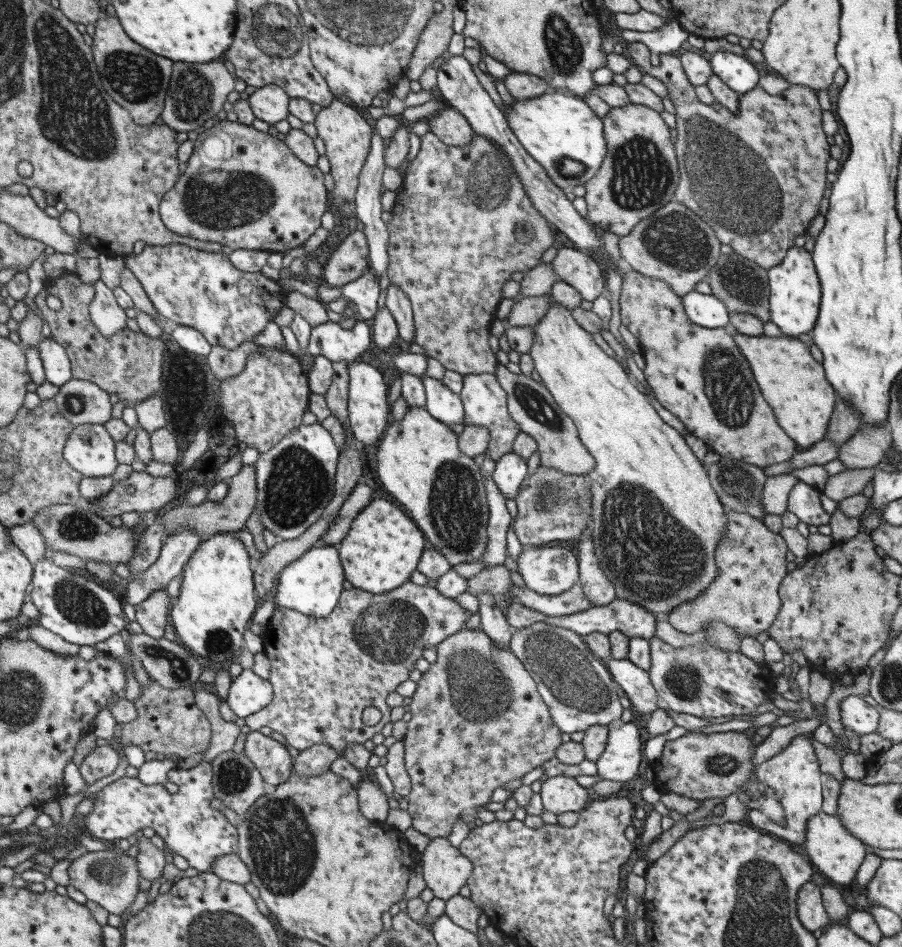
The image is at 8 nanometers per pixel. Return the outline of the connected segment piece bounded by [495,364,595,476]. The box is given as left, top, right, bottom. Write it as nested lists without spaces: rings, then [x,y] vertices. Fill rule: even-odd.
[[[502,364],[498,365],[495,375],[504,392],[507,393],[507,407],[511,417],[536,440],[541,466],[555,468],[567,474],[587,474],[594,470],[595,460],[581,443],[579,432],[573,420],[558,406],[550,392],[529,375],[514,374]]]

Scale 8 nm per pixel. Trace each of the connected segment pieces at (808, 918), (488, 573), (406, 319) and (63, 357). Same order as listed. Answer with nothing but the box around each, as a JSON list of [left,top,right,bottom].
[[797,880,831,931],[468,565,512,597],[385,283,415,344],[39,336,74,387]]

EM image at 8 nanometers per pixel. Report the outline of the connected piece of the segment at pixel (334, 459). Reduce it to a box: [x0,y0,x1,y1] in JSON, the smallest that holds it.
[255,422,340,540]

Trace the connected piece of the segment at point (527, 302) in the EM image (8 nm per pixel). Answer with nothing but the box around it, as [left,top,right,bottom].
[503,295,552,328]

